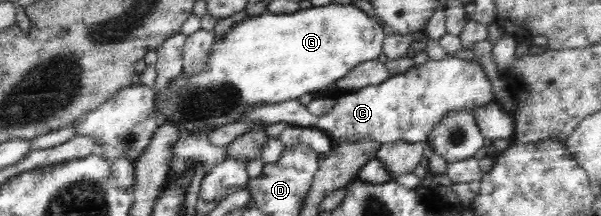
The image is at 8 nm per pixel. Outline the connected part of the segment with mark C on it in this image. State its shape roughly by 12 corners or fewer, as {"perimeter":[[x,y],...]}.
{"perimeter":[[475,59],[414,64],[346,92],[327,114],[295,99],[240,121],[333,140],[426,142],[451,110],[495,98]]}

